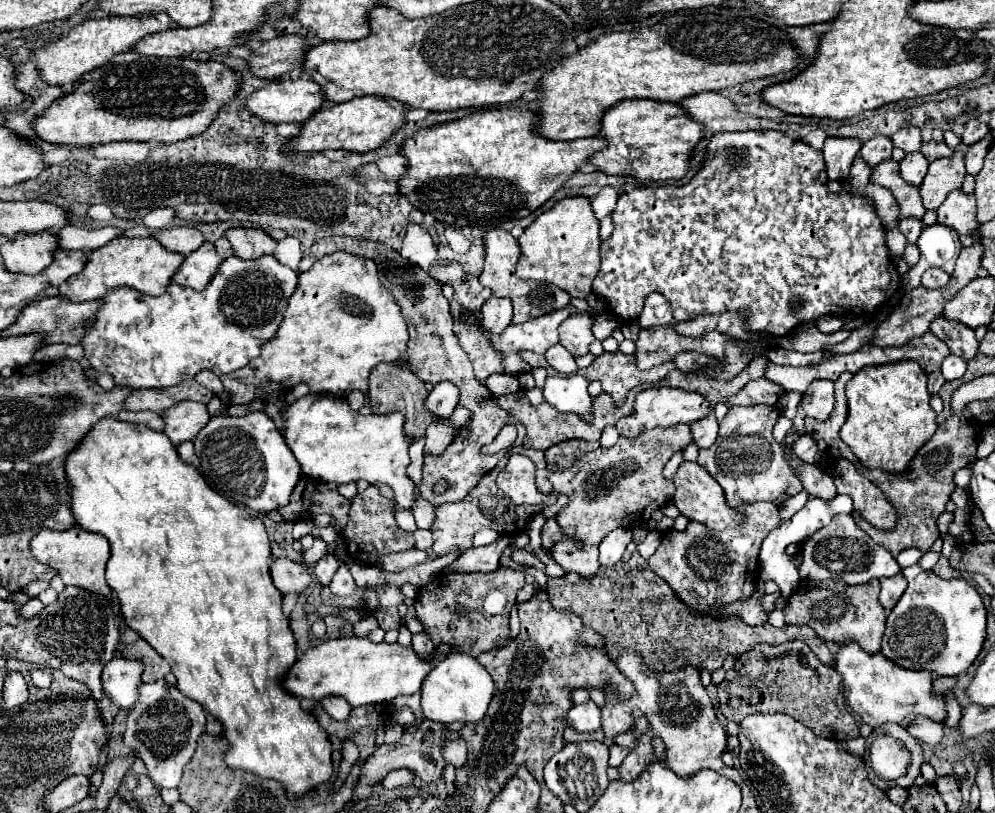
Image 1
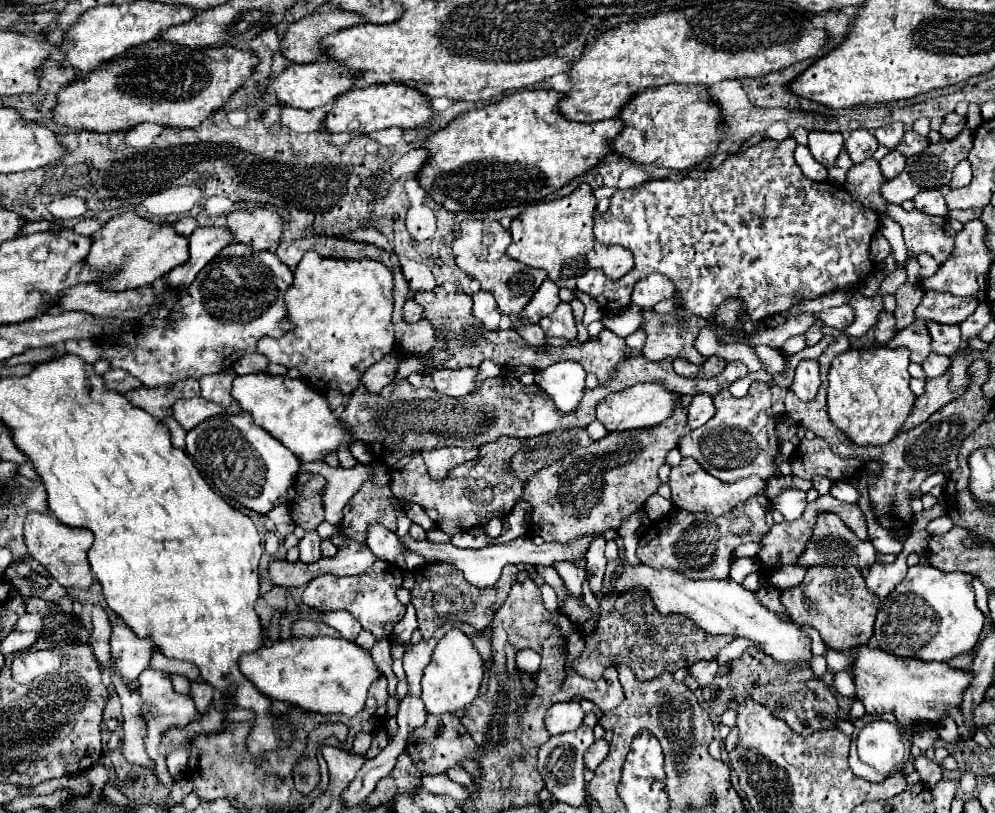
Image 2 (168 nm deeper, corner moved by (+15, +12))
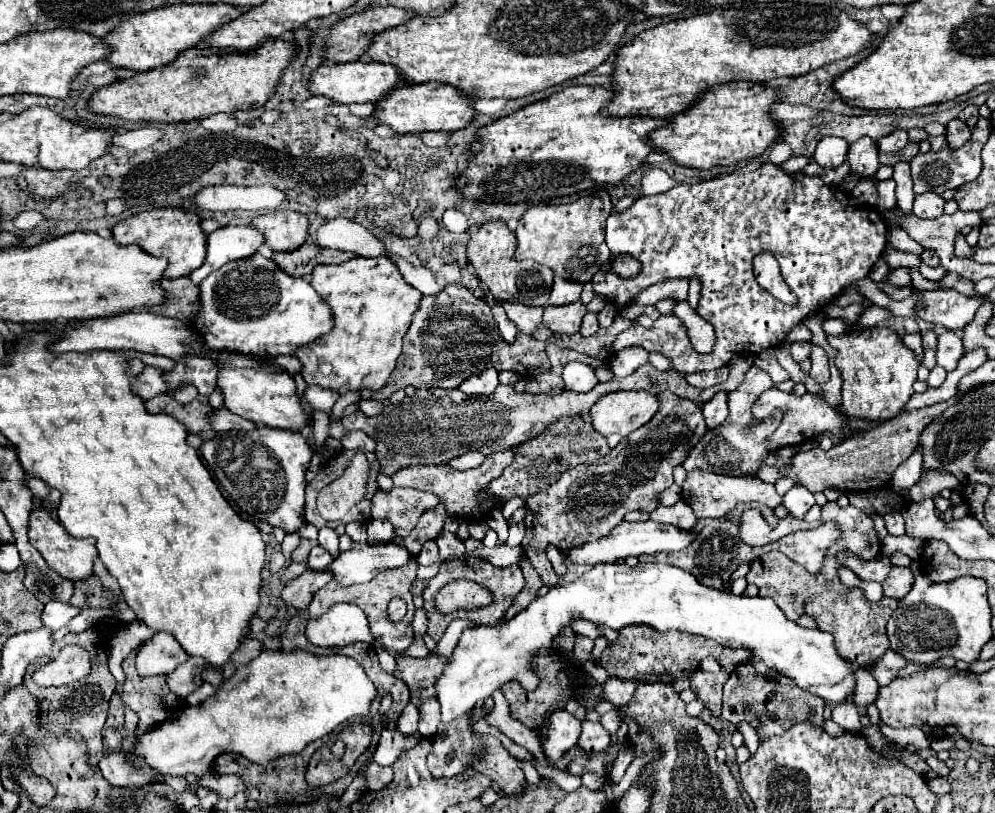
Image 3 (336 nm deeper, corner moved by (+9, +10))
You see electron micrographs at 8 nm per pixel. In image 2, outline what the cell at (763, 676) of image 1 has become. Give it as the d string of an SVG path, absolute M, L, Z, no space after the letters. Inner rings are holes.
M750 646L742 658L720 666L714 682L702 690L702 696L716 716L722 716L724 710L734 710L744 698L750 696L754 702L764 704L800 736L834 728L838 710L832 690L820 678L816 678L810 668L784 668L784 664L776 664L770 656L764 656L754 646Z

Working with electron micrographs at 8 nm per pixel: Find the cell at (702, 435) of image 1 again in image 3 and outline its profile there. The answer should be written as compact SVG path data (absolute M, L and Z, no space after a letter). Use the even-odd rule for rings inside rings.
M716 392L712 400L708 400L706 404L702 404L702 412L704 412L704 418L706 418L706 426L708 428L720 426L722 420L726 420L726 416L728 416L726 392Z

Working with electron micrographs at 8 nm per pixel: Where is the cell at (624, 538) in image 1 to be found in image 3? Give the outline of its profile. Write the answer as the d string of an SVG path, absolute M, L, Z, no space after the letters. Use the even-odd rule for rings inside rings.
M608 562L592 566L572 584L552 588L512 620L464 630L434 686L442 706L442 722L468 714L476 704L510 680L518 680L526 690L536 690L538 676L532 670L534 654L540 648L550 648L552 638L576 616L588 618L594 624L606 624L614 630L628 624L648 624L658 632L684 630L700 634L722 646L752 652L752 656L760 658L768 668L792 678L802 690L826 702L842 702L846 696L854 694L854 670L838 656L832 636L818 628L802 628L790 622L772 598L708 588L690 572L670 564L650 562L630 568L628 564Z

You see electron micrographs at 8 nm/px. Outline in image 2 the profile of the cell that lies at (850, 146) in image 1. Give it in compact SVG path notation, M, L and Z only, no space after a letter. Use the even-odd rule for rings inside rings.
M810 132L810 142L808 142L808 148L812 152L812 156L826 168L830 168L840 150L844 148L844 138L842 134L830 134L830 132Z

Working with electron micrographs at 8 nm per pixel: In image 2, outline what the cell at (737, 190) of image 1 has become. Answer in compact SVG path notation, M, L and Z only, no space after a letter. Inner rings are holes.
M786 138L782 142L774 142L774 140L762 140L756 146L750 146L748 150L744 150L738 156L728 156L718 168L700 172L696 178L682 178L682 180L652 180L640 188L630 188L630 190L618 190L612 198L610 198L610 208L604 214L596 214L594 218L594 236L596 240L604 242L604 244L620 244L624 248L628 248L634 254L634 270L628 272L628 276L620 278L620 280L608 280L608 276L604 276L604 272L600 270L588 270L584 276L580 276L576 288L580 292L586 292L590 296L596 298L596 302L602 306L602 310L618 310L620 306L628 306L630 304L630 294L634 284L640 278L646 278L652 272L660 272L664 276L668 276L674 284L676 284L676 294L684 300L684 306L712 322L716 308L726 302L728 298L738 298L746 304L746 314L752 322L760 322L766 316L774 316L780 312L790 310L792 306L800 304L802 300L812 300L818 298L822 294L834 292L834 290L842 290L848 288L850 284L858 284L862 282L866 276L870 276L874 272L874 264L870 260L870 240L874 236L874 232L880 226L880 216L872 210L872 208L864 208L858 200L852 200L852 196L848 196L848 192L844 192L838 184L830 184L830 182L812 182L808 180L800 166L794 160L794 150L796 150L796 140L794 138Z

